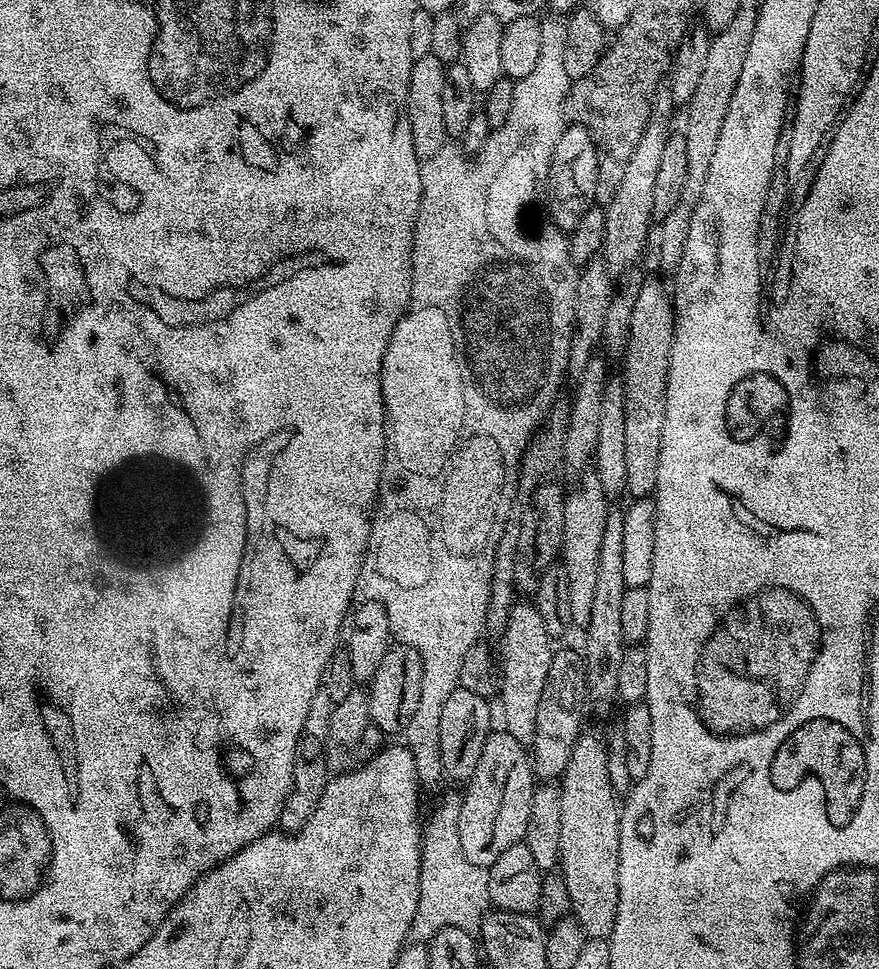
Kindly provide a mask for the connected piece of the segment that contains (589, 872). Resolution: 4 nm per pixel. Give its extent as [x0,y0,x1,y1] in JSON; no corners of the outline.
[558,730,620,940]

